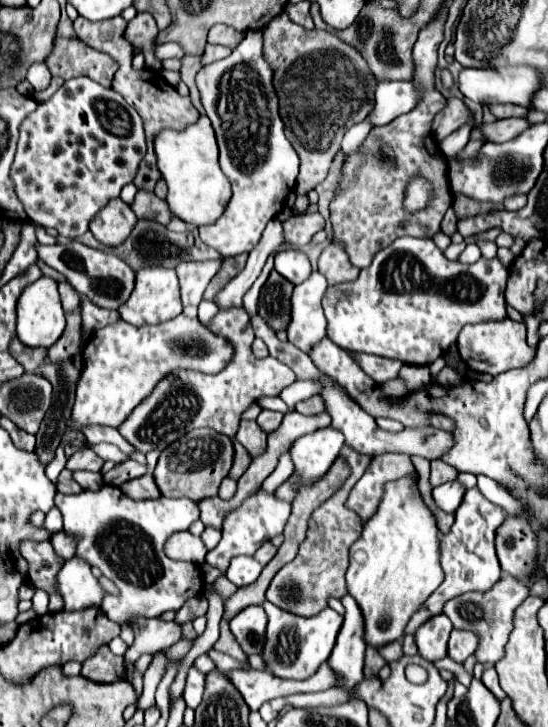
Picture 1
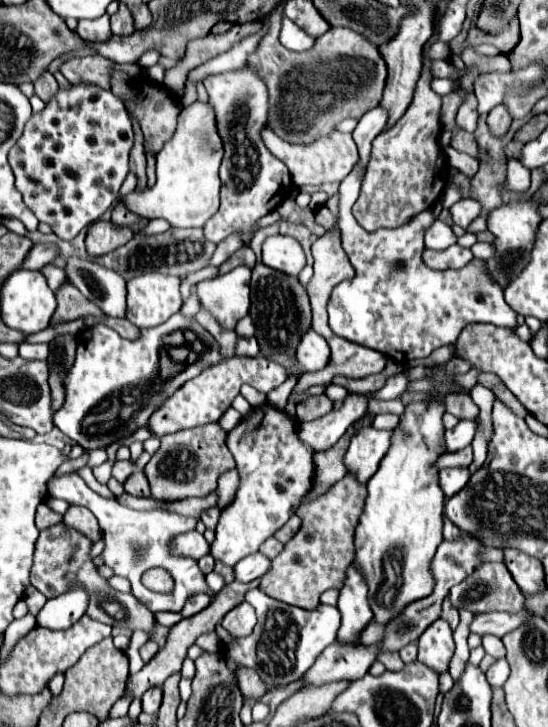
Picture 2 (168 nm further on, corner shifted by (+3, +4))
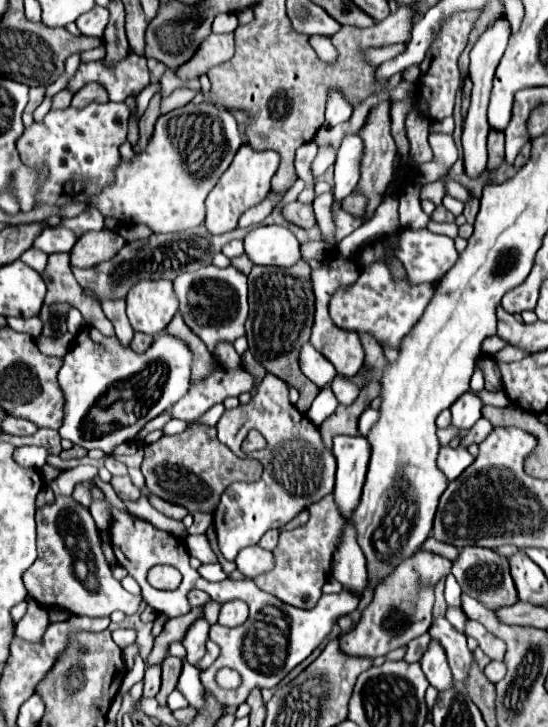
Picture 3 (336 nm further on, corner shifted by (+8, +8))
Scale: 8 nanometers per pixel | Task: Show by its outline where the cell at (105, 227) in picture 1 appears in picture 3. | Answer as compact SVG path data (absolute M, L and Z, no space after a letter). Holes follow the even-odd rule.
M113 230L87 232L83 234L71 250L71 264L77 268L91 268L105 260L111 260L121 248L125 240Z

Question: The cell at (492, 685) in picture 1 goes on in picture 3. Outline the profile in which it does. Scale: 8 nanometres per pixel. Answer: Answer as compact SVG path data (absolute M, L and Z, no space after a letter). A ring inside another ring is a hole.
M489 662L487 668L485 668L485 676L487 676L493 684L499 682L499 680L505 676L505 672L507 672L505 662Z

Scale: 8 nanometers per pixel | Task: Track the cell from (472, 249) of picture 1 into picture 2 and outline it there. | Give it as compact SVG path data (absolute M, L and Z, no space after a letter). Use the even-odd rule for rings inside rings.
M452 244L450 248L446 250L424 250L422 254L424 262L430 266L430 268L436 268L436 270L446 270L446 268L462 268L466 266L474 254L470 248L464 248L460 244Z

